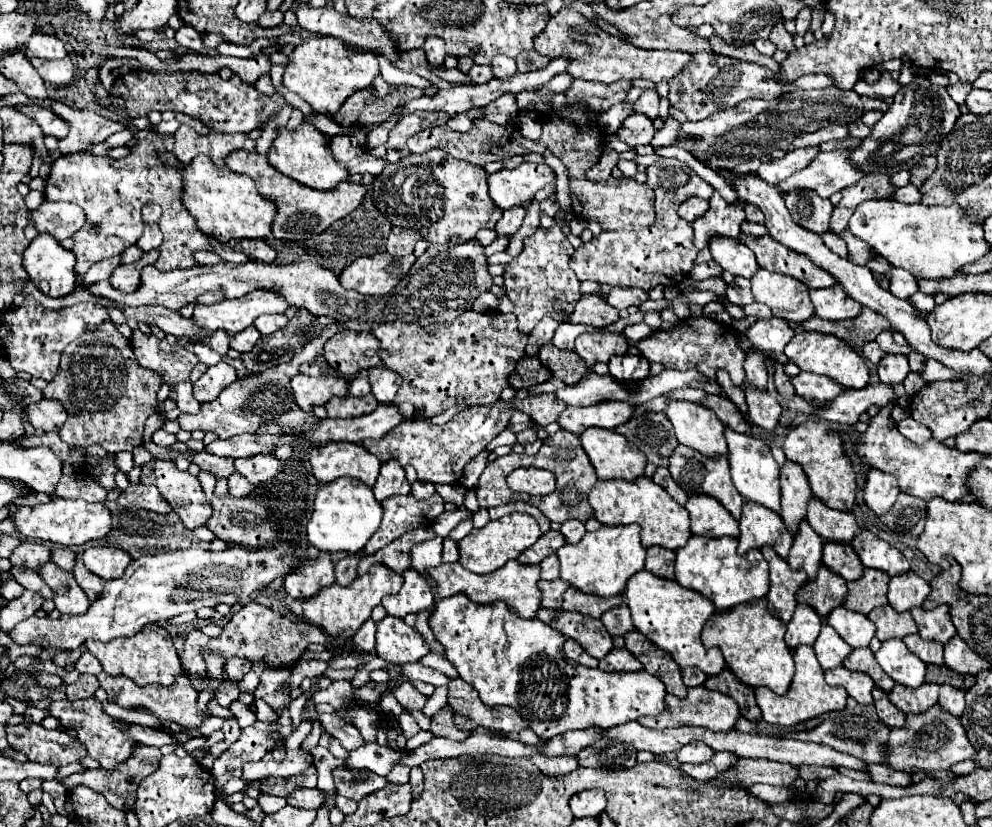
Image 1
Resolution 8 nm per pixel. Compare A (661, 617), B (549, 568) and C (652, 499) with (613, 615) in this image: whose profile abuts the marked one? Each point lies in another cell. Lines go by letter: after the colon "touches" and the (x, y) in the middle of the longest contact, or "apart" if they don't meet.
A: touches (630, 615)
B: apart
C: apart

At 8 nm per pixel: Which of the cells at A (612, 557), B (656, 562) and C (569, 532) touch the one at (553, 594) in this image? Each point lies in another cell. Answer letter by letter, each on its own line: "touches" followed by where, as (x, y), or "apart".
A: touches (565, 580)
B: apart
C: apart

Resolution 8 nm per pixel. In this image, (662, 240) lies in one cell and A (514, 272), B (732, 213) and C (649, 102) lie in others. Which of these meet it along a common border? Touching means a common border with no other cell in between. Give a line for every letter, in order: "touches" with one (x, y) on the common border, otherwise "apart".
A: touches (571, 268)
B: touches (693, 237)
C: apart

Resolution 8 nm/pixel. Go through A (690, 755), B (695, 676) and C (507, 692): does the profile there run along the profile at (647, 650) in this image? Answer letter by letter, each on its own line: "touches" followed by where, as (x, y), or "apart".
A: apart
B: touches (682, 678)
C: touches (658, 677)

